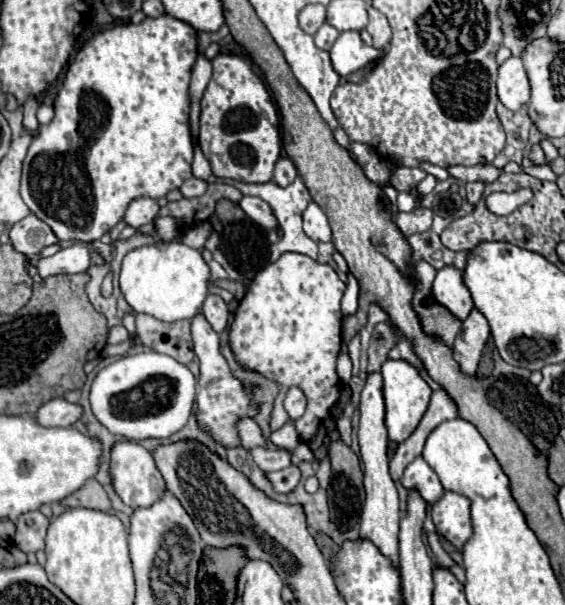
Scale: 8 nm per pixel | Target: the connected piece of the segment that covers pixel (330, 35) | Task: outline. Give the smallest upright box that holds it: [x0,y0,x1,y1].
[314,24,340,52]

